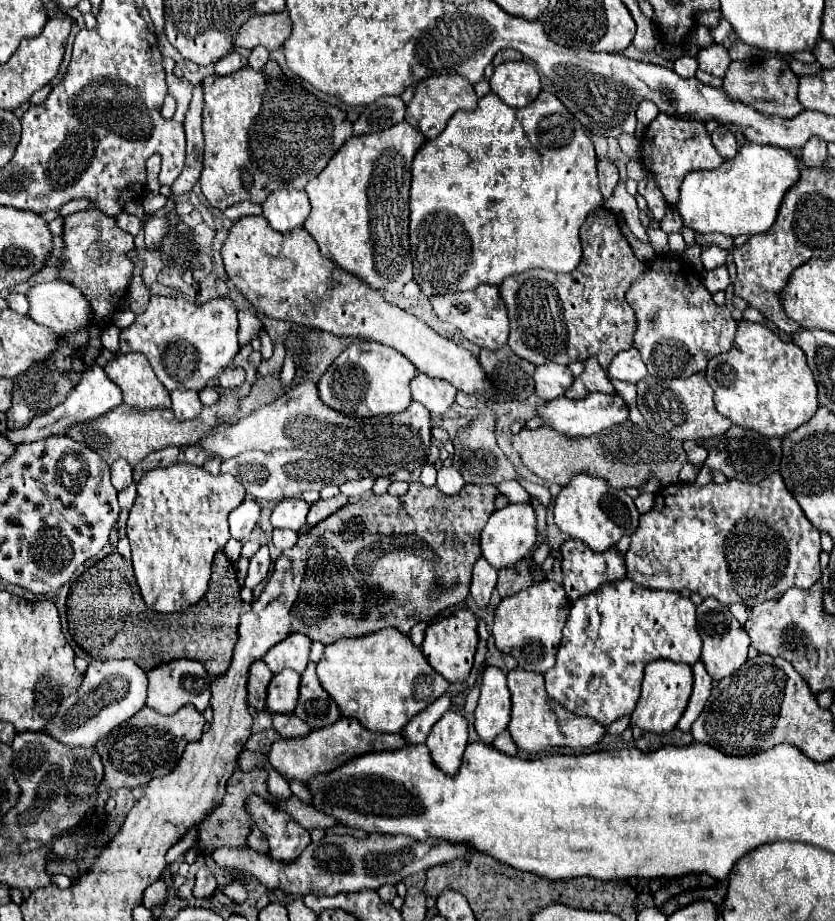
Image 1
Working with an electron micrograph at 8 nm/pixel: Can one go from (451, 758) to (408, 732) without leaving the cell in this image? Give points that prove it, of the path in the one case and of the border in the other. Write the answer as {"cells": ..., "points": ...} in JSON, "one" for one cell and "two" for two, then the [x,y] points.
{"cells":"two","points":[[425,744],[433,724],[445,712],[451,709]]}

